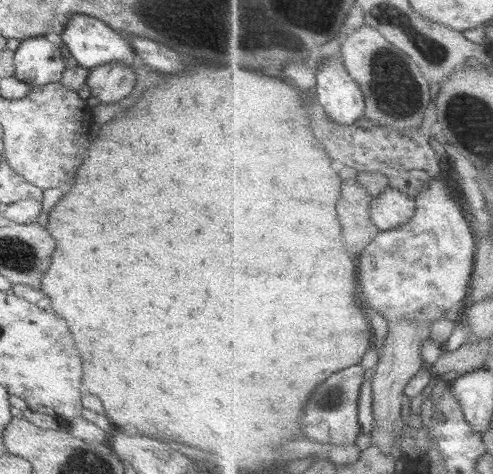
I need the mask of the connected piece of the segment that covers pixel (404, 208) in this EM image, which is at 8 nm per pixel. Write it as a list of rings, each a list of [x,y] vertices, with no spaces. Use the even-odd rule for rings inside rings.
[[[391,187],[373,201],[372,216],[382,231],[394,231],[408,224],[418,211],[415,197]]]

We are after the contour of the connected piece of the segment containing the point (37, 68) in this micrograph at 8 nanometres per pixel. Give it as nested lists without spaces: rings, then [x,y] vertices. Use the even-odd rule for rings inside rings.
[[[32,37],[21,41],[14,55],[14,76],[30,85],[58,82],[66,69],[60,46],[46,37]]]

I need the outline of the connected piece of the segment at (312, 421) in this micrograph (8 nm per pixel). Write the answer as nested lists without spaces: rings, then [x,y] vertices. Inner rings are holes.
[[[362,363],[340,370],[325,380],[311,396],[302,418],[303,430],[306,438],[315,441],[320,448],[326,444],[336,446],[354,446],[362,436],[360,426],[360,392],[362,384],[366,382],[367,368]]]

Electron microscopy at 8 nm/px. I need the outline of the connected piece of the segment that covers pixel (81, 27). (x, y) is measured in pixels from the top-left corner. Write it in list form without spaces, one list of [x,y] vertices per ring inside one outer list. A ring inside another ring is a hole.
[[[74,14],[66,23],[64,30],[61,32],[62,42],[66,44],[68,52],[72,54],[80,66],[87,69],[106,64],[107,62],[121,62],[132,66],[135,52],[130,43],[122,38],[113,28],[110,28],[104,22],[90,18],[86,14]]]

